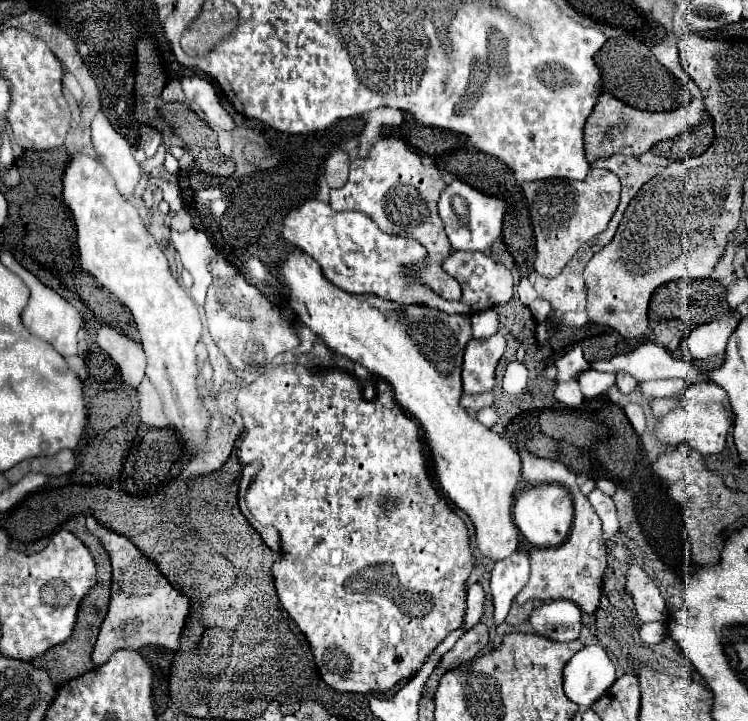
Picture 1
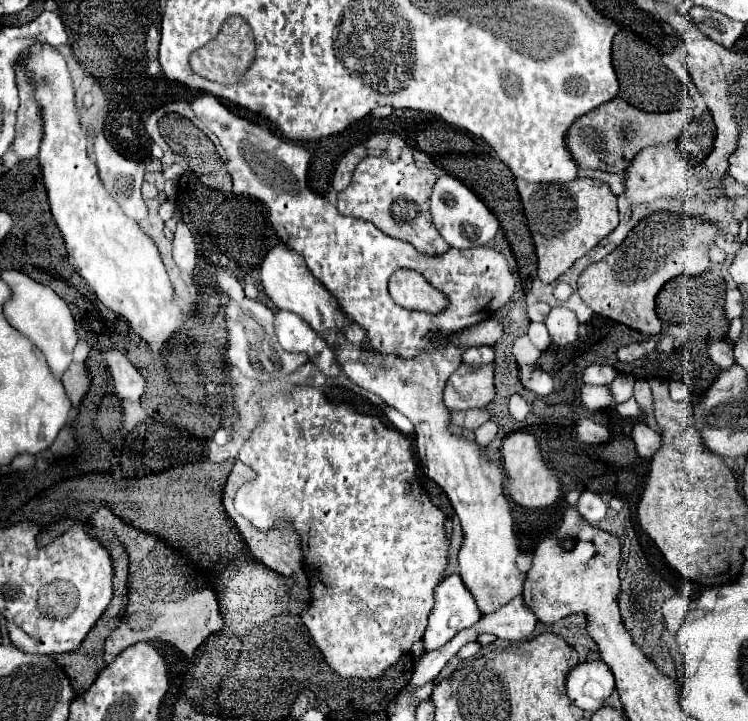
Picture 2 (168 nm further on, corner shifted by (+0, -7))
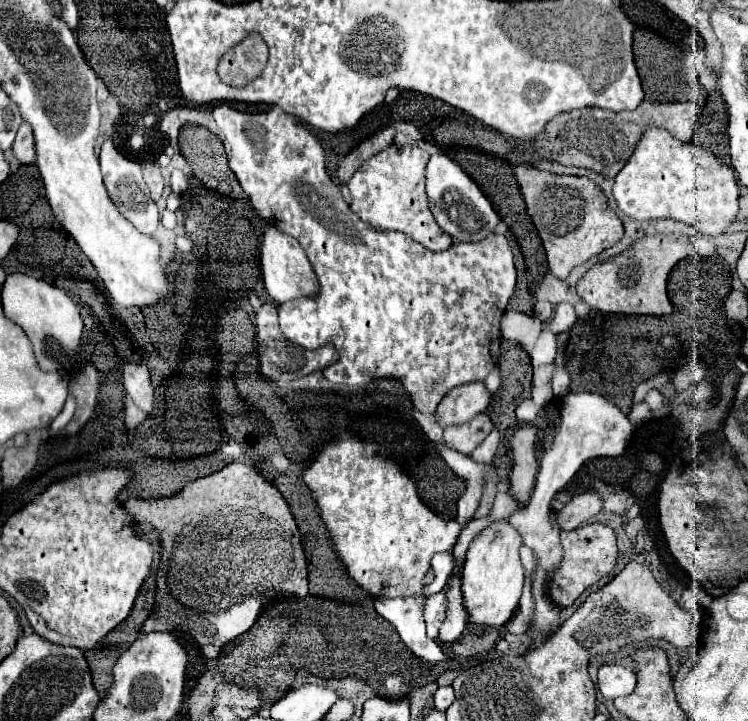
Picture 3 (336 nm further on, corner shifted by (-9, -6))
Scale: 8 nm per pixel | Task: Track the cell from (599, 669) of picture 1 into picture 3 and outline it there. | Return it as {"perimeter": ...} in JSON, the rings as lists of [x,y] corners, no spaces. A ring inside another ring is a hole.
{"perimeter":[[[604,664],[598,670],[598,690],[606,700],[626,696],[634,690],[636,676],[622,664]]]}

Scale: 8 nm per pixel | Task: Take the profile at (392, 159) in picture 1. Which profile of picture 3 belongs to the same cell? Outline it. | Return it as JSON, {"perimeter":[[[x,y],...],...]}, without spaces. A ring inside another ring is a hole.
{"perimeter":[[[392,144],[384,152],[378,152],[376,156],[366,160],[366,164],[362,164],[362,168],[358,168],[358,172],[354,172],[354,176],[346,184],[352,194],[350,208],[364,222],[368,222],[370,226],[374,226],[378,230],[398,230],[430,250],[448,250],[452,246],[452,238],[436,224],[432,212],[428,210],[428,196],[424,192],[424,170],[426,170],[428,158],[430,158],[430,154],[422,148],[418,148],[416,144],[406,144],[406,146]]]}

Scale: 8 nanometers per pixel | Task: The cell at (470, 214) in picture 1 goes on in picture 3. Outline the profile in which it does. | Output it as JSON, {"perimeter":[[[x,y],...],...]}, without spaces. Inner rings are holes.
{"perimeter":[[[432,154],[426,164],[426,194],[430,200],[430,212],[436,222],[458,242],[478,242],[490,236],[500,222],[488,198],[478,184],[446,154]]]}

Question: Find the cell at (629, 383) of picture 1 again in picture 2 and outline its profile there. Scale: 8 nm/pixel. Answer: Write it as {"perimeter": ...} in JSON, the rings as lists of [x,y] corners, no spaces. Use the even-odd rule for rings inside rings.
{"perimeter":[[[645,379],[635,381],[633,397],[637,399],[637,403],[641,405],[641,409],[643,409],[645,413],[651,413],[651,389],[649,389],[649,383],[647,383]]]}

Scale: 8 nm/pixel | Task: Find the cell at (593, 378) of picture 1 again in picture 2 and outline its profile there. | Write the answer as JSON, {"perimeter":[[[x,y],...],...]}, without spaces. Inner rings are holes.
{"perimeter":[[[617,375],[607,387],[611,391],[611,397],[613,401],[627,401],[631,395],[633,395],[633,383],[635,383],[635,377],[631,375]]]}

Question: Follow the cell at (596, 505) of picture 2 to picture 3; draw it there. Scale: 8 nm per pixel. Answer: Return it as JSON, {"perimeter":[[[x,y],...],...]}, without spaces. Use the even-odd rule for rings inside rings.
{"perimeter":[[[586,492],[580,496],[574,496],[570,502],[564,504],[562,510],[558,510],[558,522],[562,530],[574,530],[580,524],[588,522],[602,510],[602,498],[598,492]]]}

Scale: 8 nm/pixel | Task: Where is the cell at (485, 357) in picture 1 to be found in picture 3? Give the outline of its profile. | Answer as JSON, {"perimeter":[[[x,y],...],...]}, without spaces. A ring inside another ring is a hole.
{"perimeter":[[[482,382],[458,386],[442,398],[442,404],[438,404],[434,412],[436,422],[442,424],[442,428],[466,424],[476,414],[484,412],[490,400],[492,400],[492,394],[486,390]]]}

